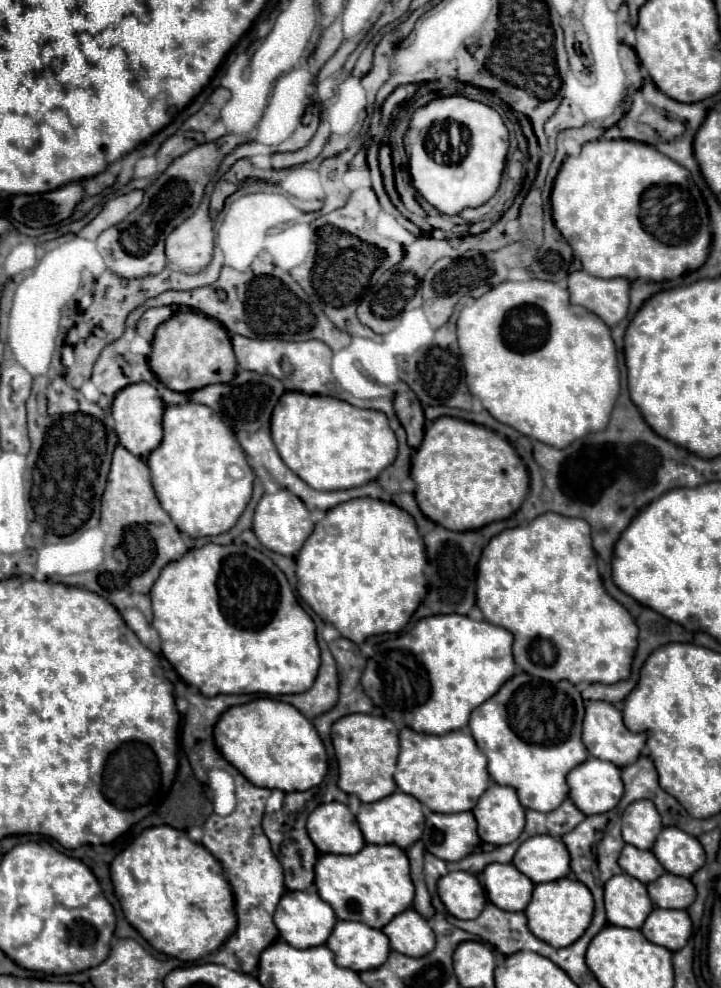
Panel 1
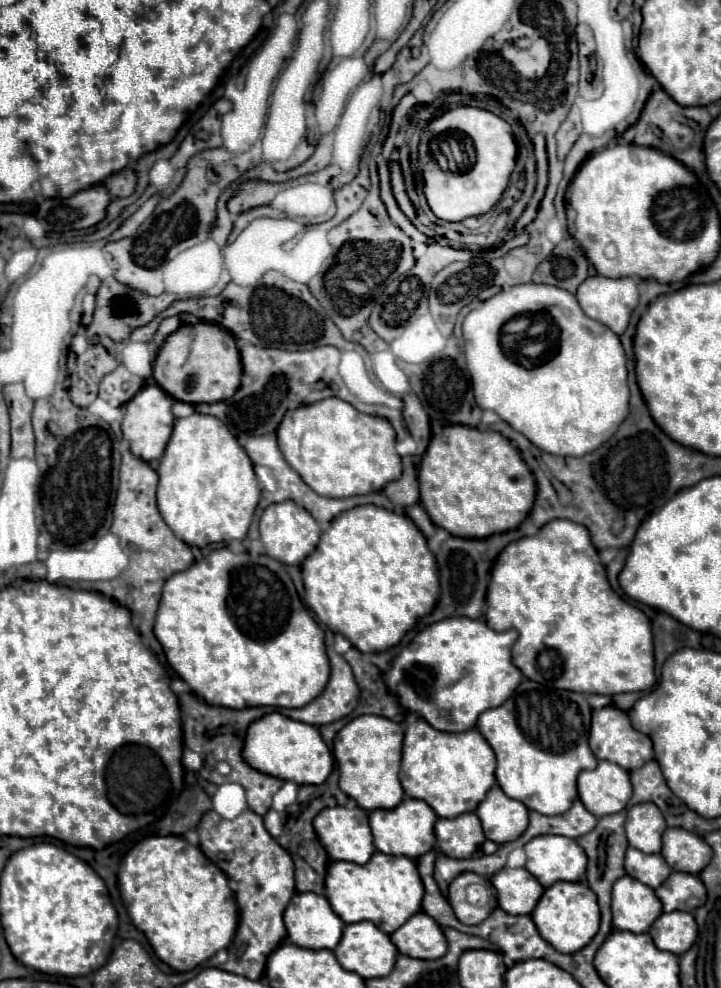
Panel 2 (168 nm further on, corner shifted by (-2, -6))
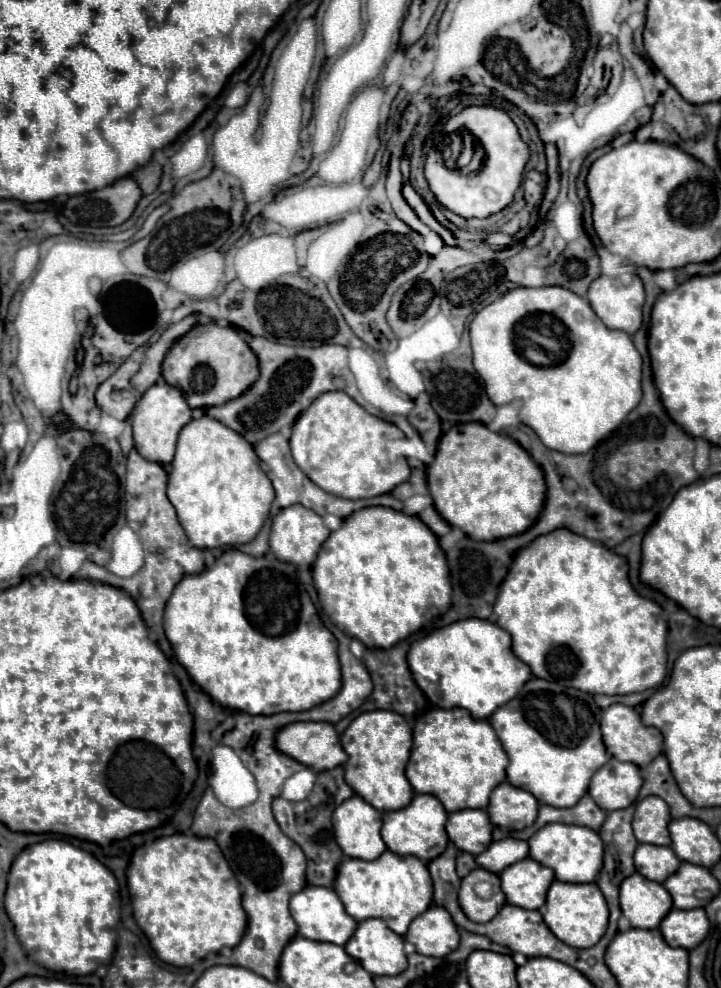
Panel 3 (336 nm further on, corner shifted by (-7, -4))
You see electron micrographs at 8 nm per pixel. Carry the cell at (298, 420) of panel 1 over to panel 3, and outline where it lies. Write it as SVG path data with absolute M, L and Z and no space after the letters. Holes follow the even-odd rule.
M324 392L298 416L290 448L298 468L322 490L340 498L360 500L388 494L408 480L410 468L406 460L396 462L388 456L386 442L396 438L404 438L398 426L368 414L346 392Z

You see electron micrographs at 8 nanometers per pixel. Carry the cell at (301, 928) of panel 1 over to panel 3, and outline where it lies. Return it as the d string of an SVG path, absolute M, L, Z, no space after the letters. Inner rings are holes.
M306 886L298 894L294 894L290 900L290 914L298 924L298 932L308 940L332 942L344 946L350 940L352 932L356 930L356 920L352 920L352 916L346 914L344 904L336 896L336 892L324 886Z

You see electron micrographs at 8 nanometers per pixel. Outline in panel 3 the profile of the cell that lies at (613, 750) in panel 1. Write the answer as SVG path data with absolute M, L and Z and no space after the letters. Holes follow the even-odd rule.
M624 704L608 706L604 710L600 728L602 728L606 750L620 762L632 762L632 764L644 768L658 754L662 754L662 734L660 734L660 730L644 726L642 720L640 720L640 714L634 708L630 708L630 706L624 706Z

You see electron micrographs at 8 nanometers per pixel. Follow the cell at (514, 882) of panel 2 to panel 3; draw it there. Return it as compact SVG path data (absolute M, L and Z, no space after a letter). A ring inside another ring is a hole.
M524 858L500 872L506 900L526 910L538 910L546 902L546 892L554 882L554 872L548 866Z

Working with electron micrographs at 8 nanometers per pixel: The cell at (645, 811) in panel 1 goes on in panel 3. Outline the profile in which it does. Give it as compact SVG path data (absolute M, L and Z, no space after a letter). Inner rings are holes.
M648 796L636 804L632 828L638 842L644 844L658 844L670 846L668 836L668 822L670 822L670 808L658 796Z

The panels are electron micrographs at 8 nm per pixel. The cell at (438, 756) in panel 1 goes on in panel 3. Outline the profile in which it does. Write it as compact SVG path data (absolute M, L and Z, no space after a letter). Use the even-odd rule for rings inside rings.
M432 708L424 712L414 724L414 748L406 766L406 778L416 792L436 796L446 806L446 812L458 812L464 808L486 808L492 788L506 780L506 766L508 756L490 722L474 718L468 710Z

